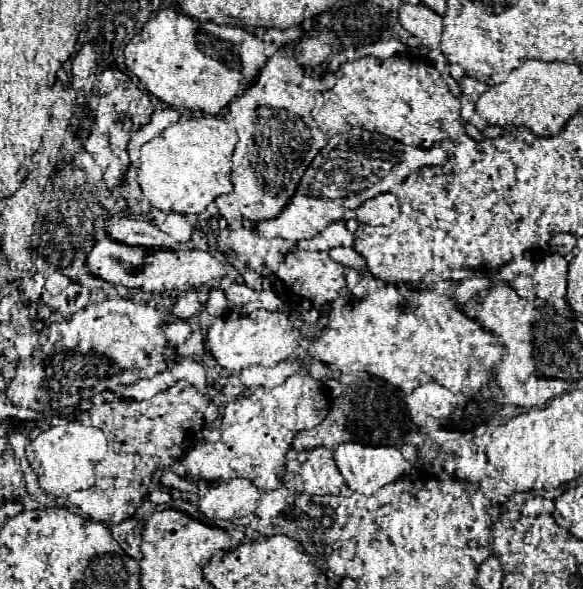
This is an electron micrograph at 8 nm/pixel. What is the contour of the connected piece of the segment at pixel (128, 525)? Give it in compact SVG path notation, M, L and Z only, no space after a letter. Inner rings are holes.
M123 520L119 524L111 526L111 534L117 540L117 544L123 548L125 554L129 554L135 560L141 560L141 552L139 552L139 544L133 538L133 522L131 520Z

